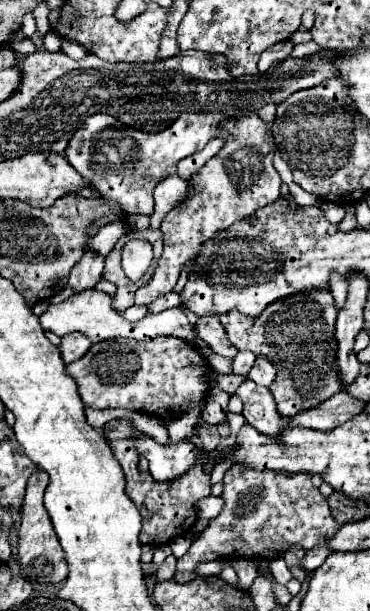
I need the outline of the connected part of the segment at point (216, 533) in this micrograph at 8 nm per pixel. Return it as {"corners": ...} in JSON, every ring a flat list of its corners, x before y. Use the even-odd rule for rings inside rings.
{"corners":[[234,464,224,474,222,498,222,512,210,520,206,530,192,542,190,550,178,558,174,582,190,582,196,578,196,568,202,562,234,558,237,553,242,553,244,558,256,558,264,554,264,558,272,560,282,556,288,546,294,544,314,548,332,538,340,528,328,510,328,500,318,488,312,486,308,474,254,470]]}

